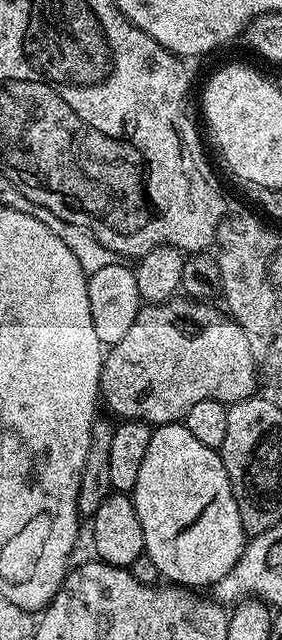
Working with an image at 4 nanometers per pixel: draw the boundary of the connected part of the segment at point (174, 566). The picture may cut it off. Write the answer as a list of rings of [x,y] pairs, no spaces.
[[[176,423],[152,428],[149,447],[145,450],[145,460],[141,462],[141,472],[137,475],[137,487],[133,494],[133,500],[135,510],[137,511],[137,519],[141,519],[145,555],[149,559],[153,559],[153,564],[156,565],[160,578],[166,579],[168,582],[180,587],[199,587],[195,585],[213,587],[225,575],[229,575],[229,571],[235,566],[239,556],[243,554],[243,546],[245,544],[243,524],[241,523],[241,515],[237,511],[237,503],[233,499],[233,491],[229,483],[229,475],[225,471],[223,458],[216,450],[205,447],[205,443],[201,443],[197,440],[197,438],[187,430],[186,424]]]

